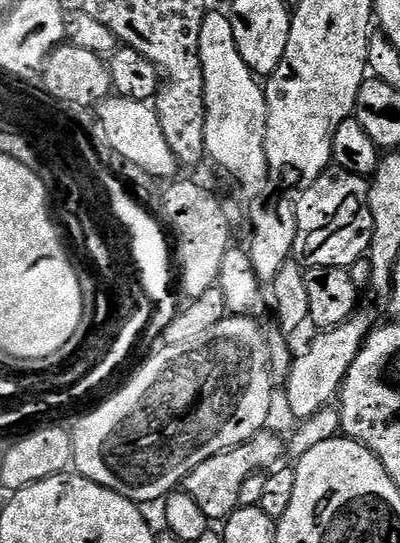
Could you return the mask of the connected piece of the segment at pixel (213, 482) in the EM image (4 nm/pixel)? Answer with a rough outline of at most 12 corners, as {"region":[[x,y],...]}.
{"region":[[262,430],[199,462],[183,490],[209,521],[239,507],[252,476],[286,459],[286,441]]}

